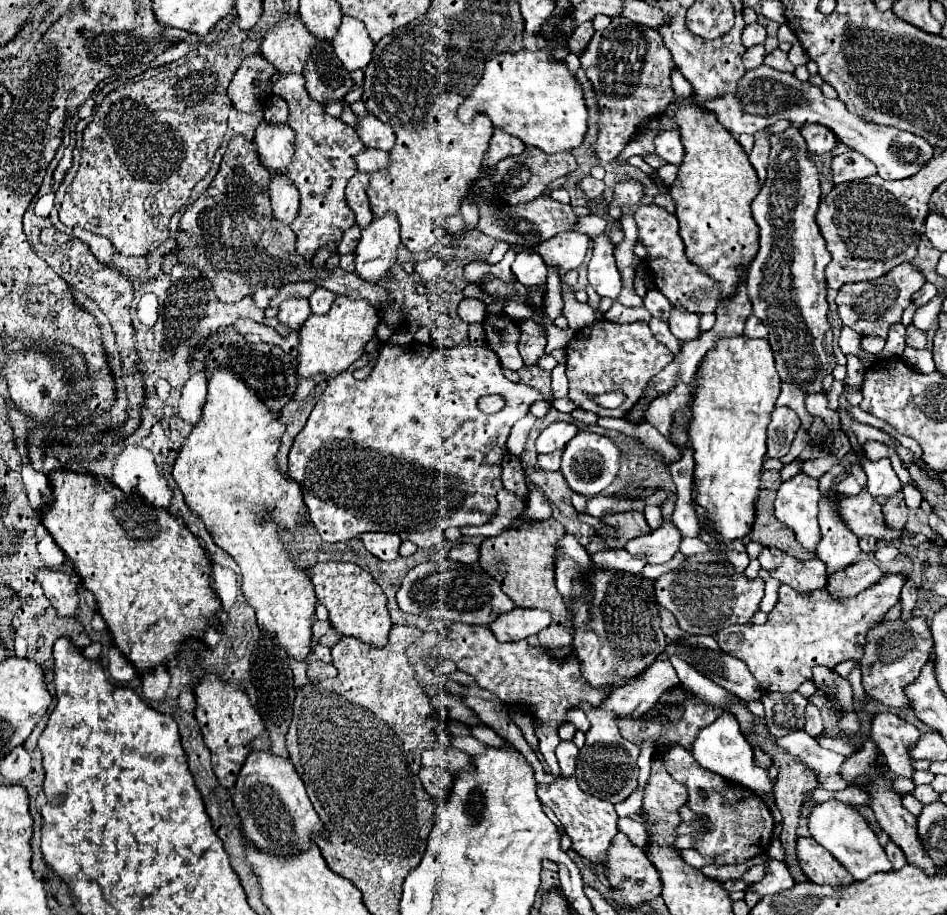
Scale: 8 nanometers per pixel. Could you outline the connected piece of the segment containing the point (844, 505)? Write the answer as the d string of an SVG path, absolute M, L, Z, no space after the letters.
M864 487L862 493L858 493L858 495L836 493L836 497L832 501L836 503L836 511L838 511L838 517L842 519L842 523L852 533L856 533L856 537L872 535L876 539L894 541L894 539L900 539L900 535L904 535L904 531L886 529L880 503L876 497L872 497L868 493L868 487Z

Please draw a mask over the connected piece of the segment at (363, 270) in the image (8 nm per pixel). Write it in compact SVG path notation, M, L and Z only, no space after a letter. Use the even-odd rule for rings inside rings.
M386 213L378 219L372 219L372 223L366 229L362 229L362 239L356 247L356 273L370 283L388 275L390 267L396 263L398 245L400 245L400 225L394 213Z

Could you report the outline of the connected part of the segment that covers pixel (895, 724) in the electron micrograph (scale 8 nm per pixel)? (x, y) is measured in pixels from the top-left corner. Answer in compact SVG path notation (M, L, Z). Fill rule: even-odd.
M876 713L870 719L870 739L878 745L894 775L912 777L914 769L912 759L908 757L908 747L914 745L918 737L920 731L894 713Z

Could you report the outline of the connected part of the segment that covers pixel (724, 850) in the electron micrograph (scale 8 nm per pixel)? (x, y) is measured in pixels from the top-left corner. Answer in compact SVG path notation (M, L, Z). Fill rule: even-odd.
M670 745L664 749L664 755L656 751L654 761L662 761L666 771L682 785L688 787L688 809L696 813L698 823L702 831L692 833L694 837L694 849L702 853L702 857L712 859L716 867L722 865L738 865L744 861L750 861L752 857L766 855L772 843L772 833L774 833L774 817L762 797L758 797L754 791L730 783L724 777L718 777L716 773L710 773L708 769L702 769L698 761L694 761L694 755L680 747L680 745ZM700 789L704 789L708 795L702 797Z

